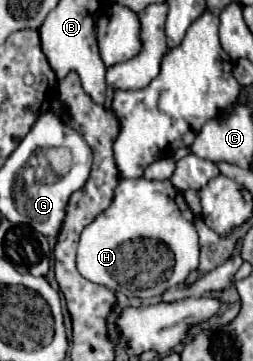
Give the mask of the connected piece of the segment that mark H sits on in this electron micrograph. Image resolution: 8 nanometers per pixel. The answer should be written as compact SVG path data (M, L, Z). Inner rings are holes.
M120 179L112 205L102 211L80 235L78 243L78 271L92 283L104 285L112 291L120 291L126 297L160 297L170 287L186 281L186 277L198 267L198 233L194 229L194 215L184 203L182 193L170 181Z

